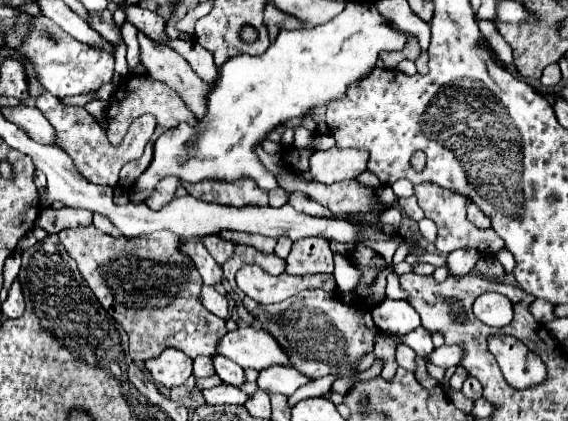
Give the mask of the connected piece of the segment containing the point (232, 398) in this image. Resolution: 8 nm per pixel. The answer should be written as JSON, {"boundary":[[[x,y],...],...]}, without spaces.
{"boundary":[[[220,385],[202,391],[205,402],[210,405],[244,405],[248,394],[232,385]]]}

